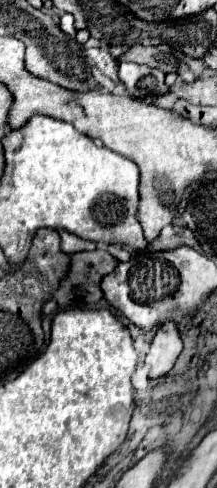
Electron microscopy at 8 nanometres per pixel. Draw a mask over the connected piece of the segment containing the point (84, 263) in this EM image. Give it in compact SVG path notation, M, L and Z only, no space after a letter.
M106 250L76 252L76 254L72 254L70 256L70 270L68 270L68 274L60 280L58 290L44 304L42 312L44 314L54 314L54 312L66 310L66 308L94 308L102 300L102 290L100 290L102 276L110 274L116 268L116 264L118 264L118 260L114 256L110 256Z

